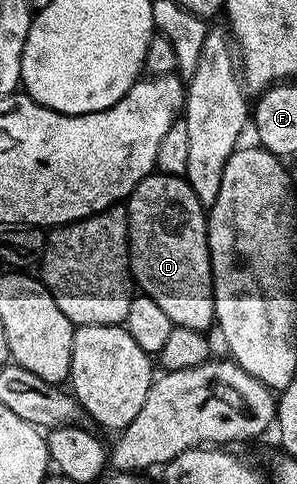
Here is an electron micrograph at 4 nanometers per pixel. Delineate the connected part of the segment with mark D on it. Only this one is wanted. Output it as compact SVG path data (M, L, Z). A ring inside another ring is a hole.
M152 173L133 188L126 200L129 232L129 266L134 282L142 294L153 297L169 321L177 327L204 333L215 323L215 286L211 280L211 254L207 244L208 212L197 201L197 193L178 175Z

